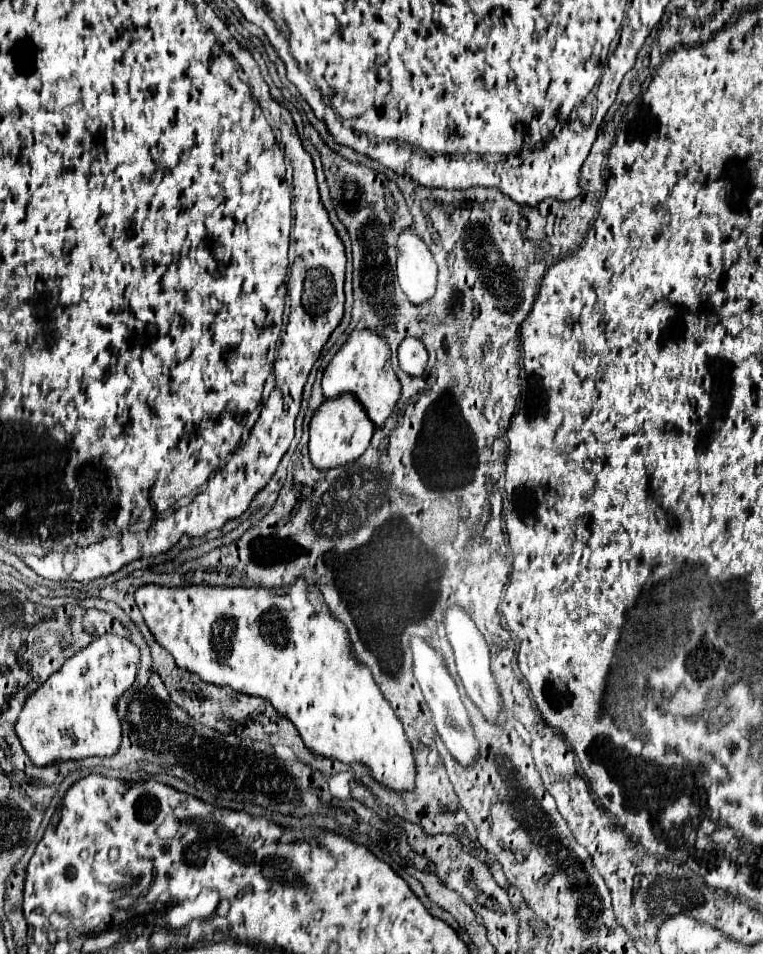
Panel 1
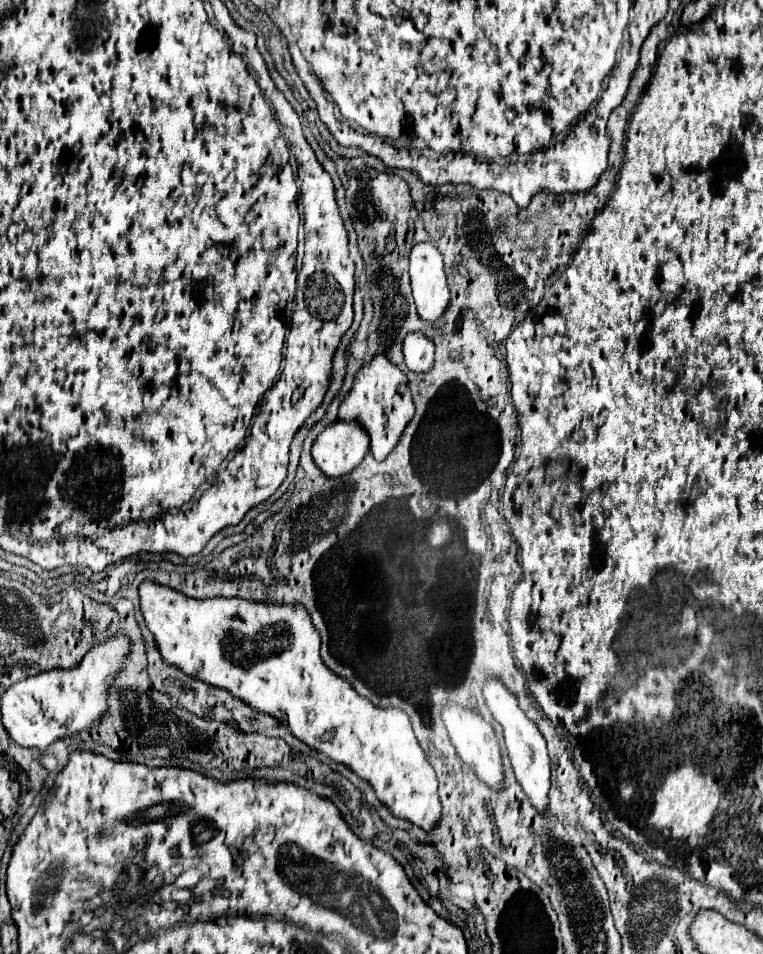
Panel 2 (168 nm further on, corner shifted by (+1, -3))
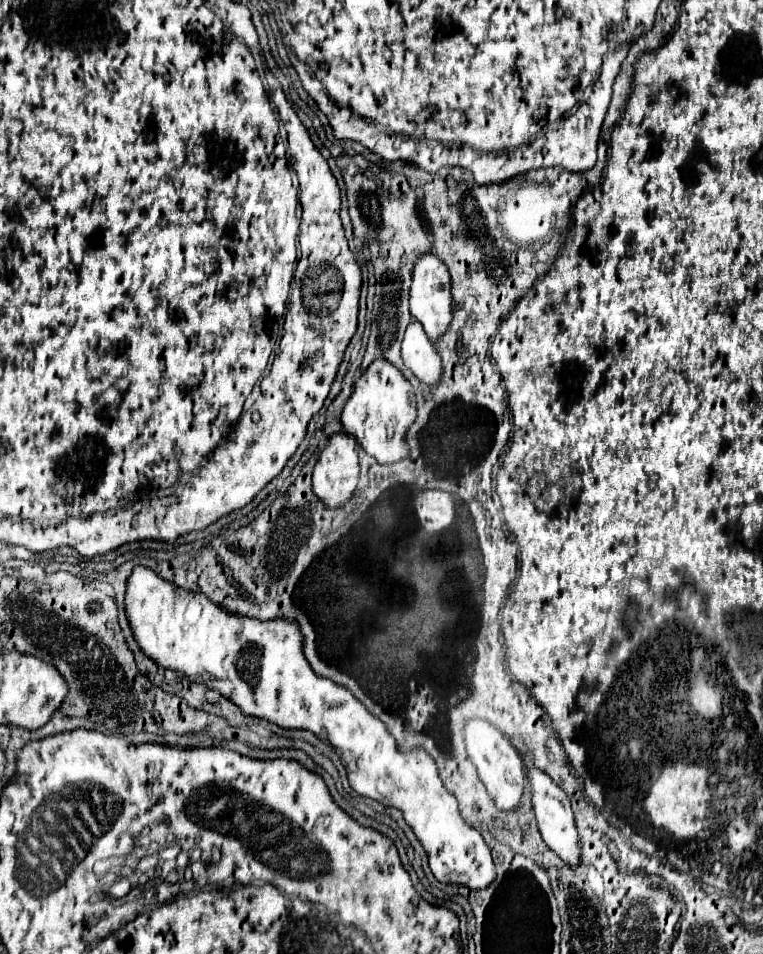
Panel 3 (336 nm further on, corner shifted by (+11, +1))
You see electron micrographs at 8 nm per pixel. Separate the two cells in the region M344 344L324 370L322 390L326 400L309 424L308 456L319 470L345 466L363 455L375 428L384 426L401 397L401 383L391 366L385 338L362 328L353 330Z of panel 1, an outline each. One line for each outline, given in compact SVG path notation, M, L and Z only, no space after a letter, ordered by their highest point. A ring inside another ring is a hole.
M362 328L353 330L344 344L324 370L322 377L324 397L332 401L341 398L342 395L351 395L359 401L362 409L365 409L375 428L384 426L393 410L397 408L401 397L401 383L391 366L389 360L391 353L385 338L372 330Z
M342 395L332 401L325 400L310 422L308 456L310 463L319 470L331 470L358 459L369 447L375 431L375 424L369 420L365 409L351 395Z

